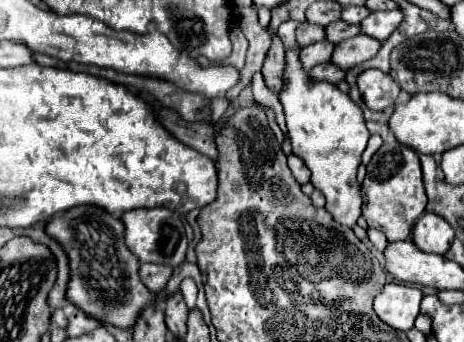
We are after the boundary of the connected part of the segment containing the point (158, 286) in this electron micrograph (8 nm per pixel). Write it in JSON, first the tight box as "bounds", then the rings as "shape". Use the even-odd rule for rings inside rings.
{"bounds":[140,264,172,290],"shape":[[[142,264],[140,266],[140,280],[144,282],[144,286],[148,290],[162,290],[168,282],[172,274],[172,268],[170,266],[156,266],[156,264]]]}

